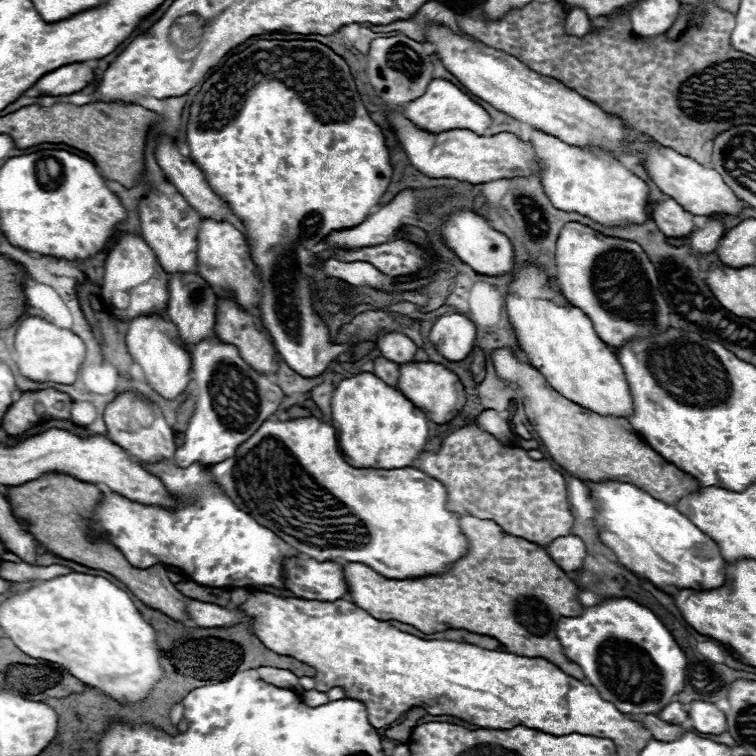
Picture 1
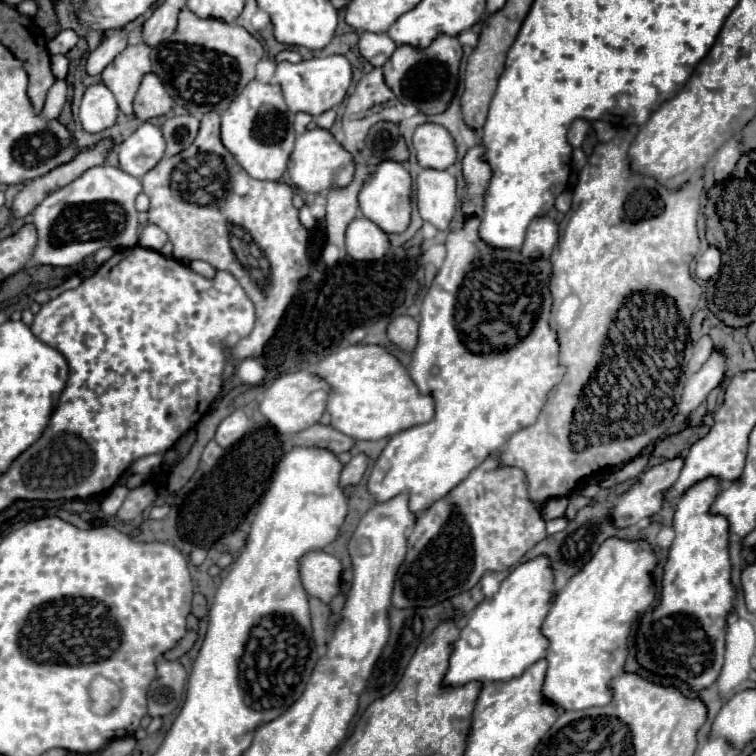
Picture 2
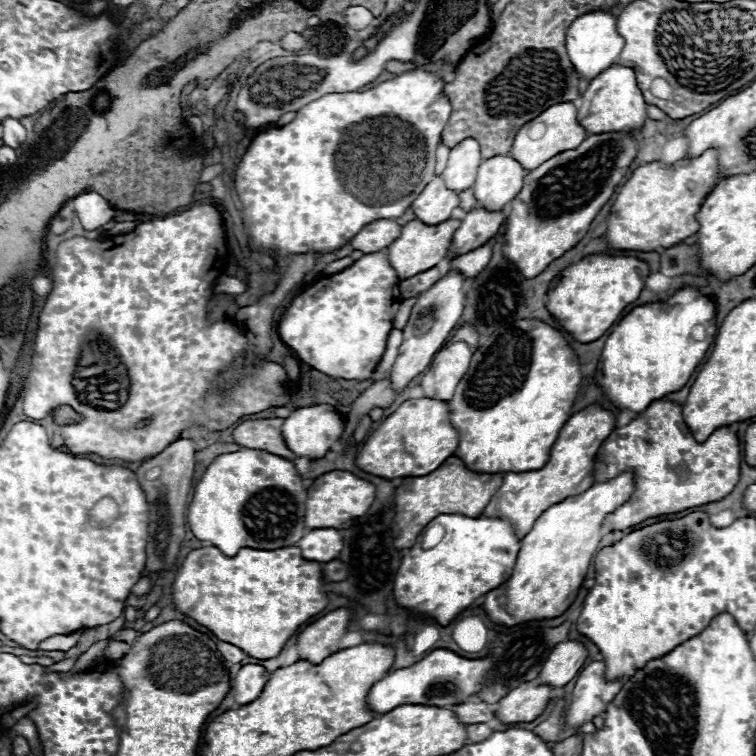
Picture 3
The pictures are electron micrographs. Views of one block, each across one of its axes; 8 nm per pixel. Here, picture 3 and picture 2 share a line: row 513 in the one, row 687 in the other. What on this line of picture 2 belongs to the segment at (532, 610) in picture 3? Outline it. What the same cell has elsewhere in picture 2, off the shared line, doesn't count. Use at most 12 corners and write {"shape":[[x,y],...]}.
{"shape":[[612,536],[554,598],[544,696],[610,704],[656,600],[646,540]]}

